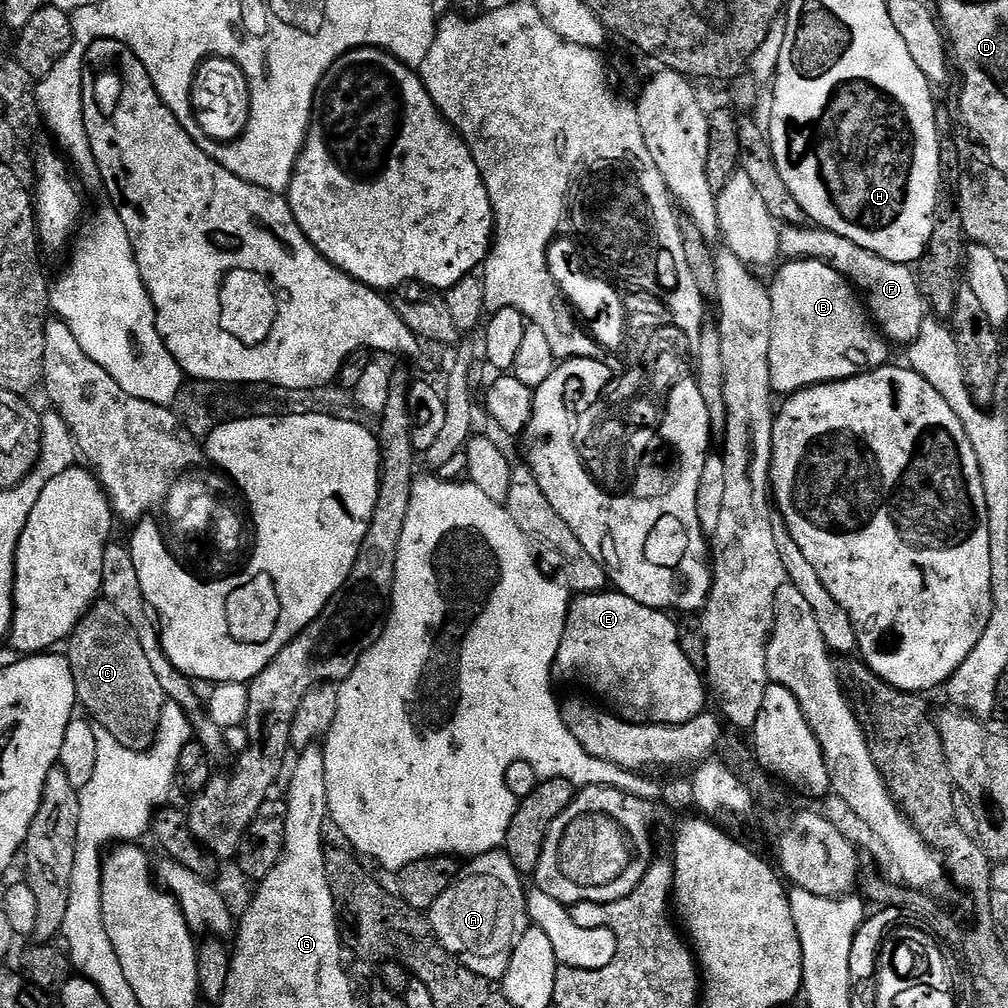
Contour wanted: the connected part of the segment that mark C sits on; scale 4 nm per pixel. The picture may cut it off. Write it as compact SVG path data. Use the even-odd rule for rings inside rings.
M97 602L76 623L66 647L72 687L79 707L81 704L98 727L111 734L123 748L143 752L151 747L160 728L166 697L126 618L122 618L114 606Z

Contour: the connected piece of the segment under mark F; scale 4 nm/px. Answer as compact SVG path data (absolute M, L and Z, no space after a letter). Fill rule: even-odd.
M790 224L780 228L780 256L788 260L820 260L823 264L828 264L834 270L838 270L838 274L847 278L862 297L877 329L893 345L896 343L907 346L914 338L918 338L918 330L926 318L926 301L920 295L916 285L916 273L909 265L890 262L886 258L858 246L858 242L850 242L850 238L842 238L842 234L834 234L825 228L805 226L804 224Z

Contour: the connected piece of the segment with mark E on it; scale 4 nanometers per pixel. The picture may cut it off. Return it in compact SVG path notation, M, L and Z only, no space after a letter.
M605 590L603 592L586 592L577 595L568 605L568 617L566 626L562 630L562 642L556 651L555 675L564 680L573 680L576 684L581 684L584 688L589 688L596 696L601 696L605 700L603 703L609 709L619 710L618 715L621 720L628 720L631 724L685 724L694 718L698 718L706 711L704 704L704 692L706 696L706 680L701 669L690 666L690 658L682 654L680 645L681 629L676 628L676 624L671 620L667 611L650 606L642 606L642 602L634 602L634 598L626 598L626 594L615 590Z

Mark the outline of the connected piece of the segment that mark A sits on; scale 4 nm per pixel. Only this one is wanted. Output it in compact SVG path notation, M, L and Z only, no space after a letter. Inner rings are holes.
M497 850L474 856L430 910L430 923L441 946L462 966L493 982L503 981L514 946L522 942L522 934L530 926L526 887L520 880L522 874L507 852Z

